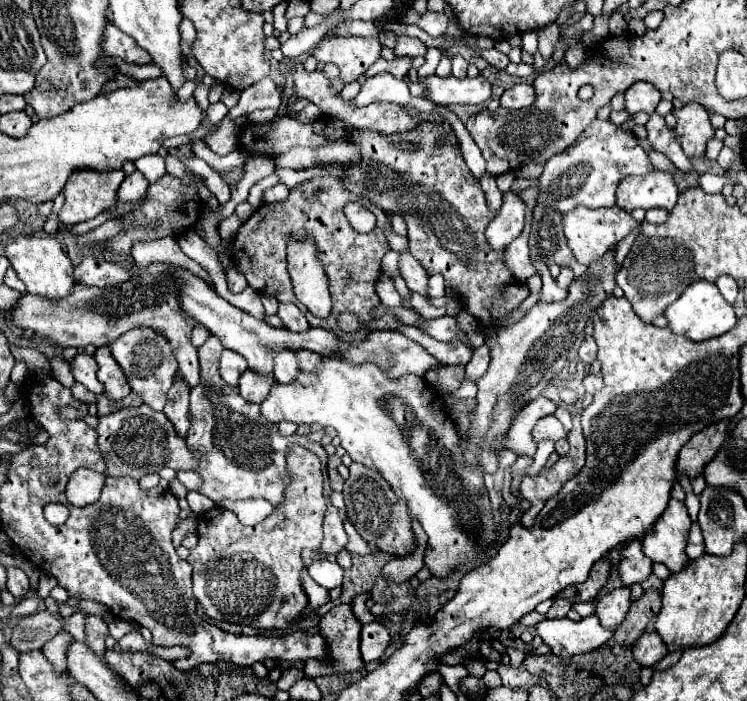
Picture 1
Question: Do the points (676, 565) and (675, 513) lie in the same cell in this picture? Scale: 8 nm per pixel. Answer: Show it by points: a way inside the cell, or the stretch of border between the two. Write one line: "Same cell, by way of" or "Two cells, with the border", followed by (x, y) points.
Same cell, by way of (676, 539)

